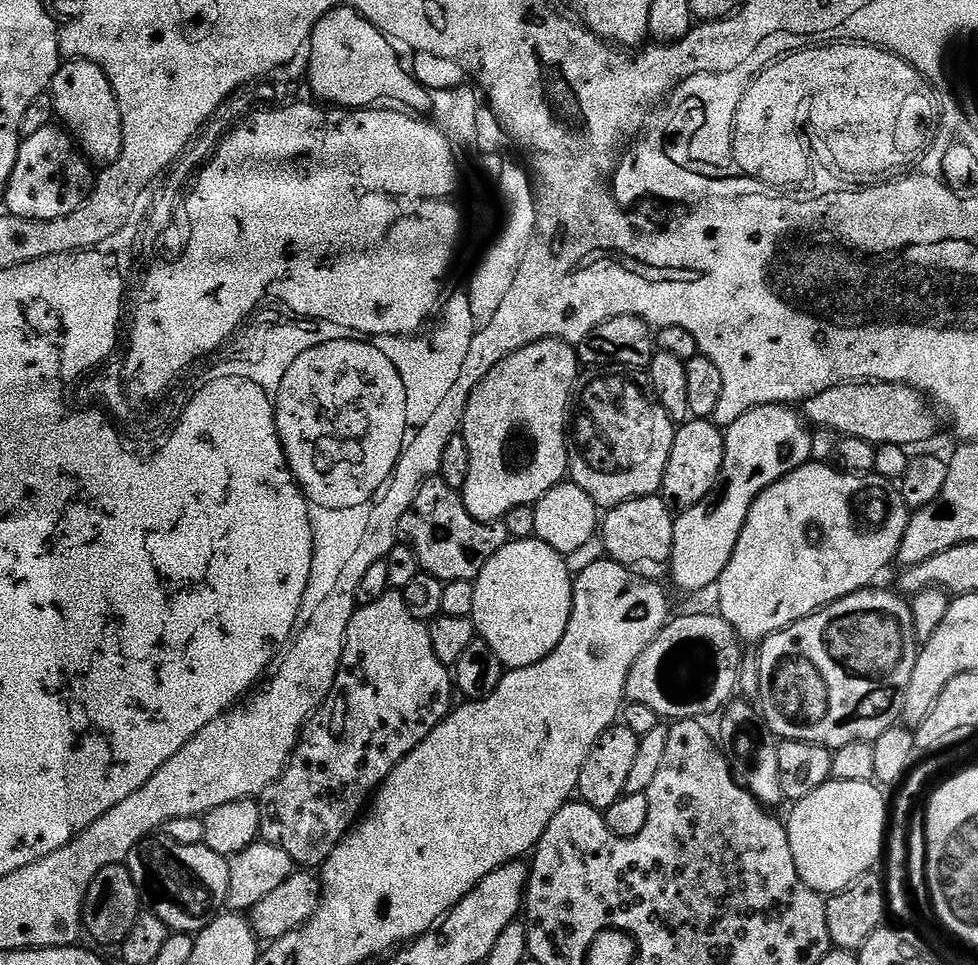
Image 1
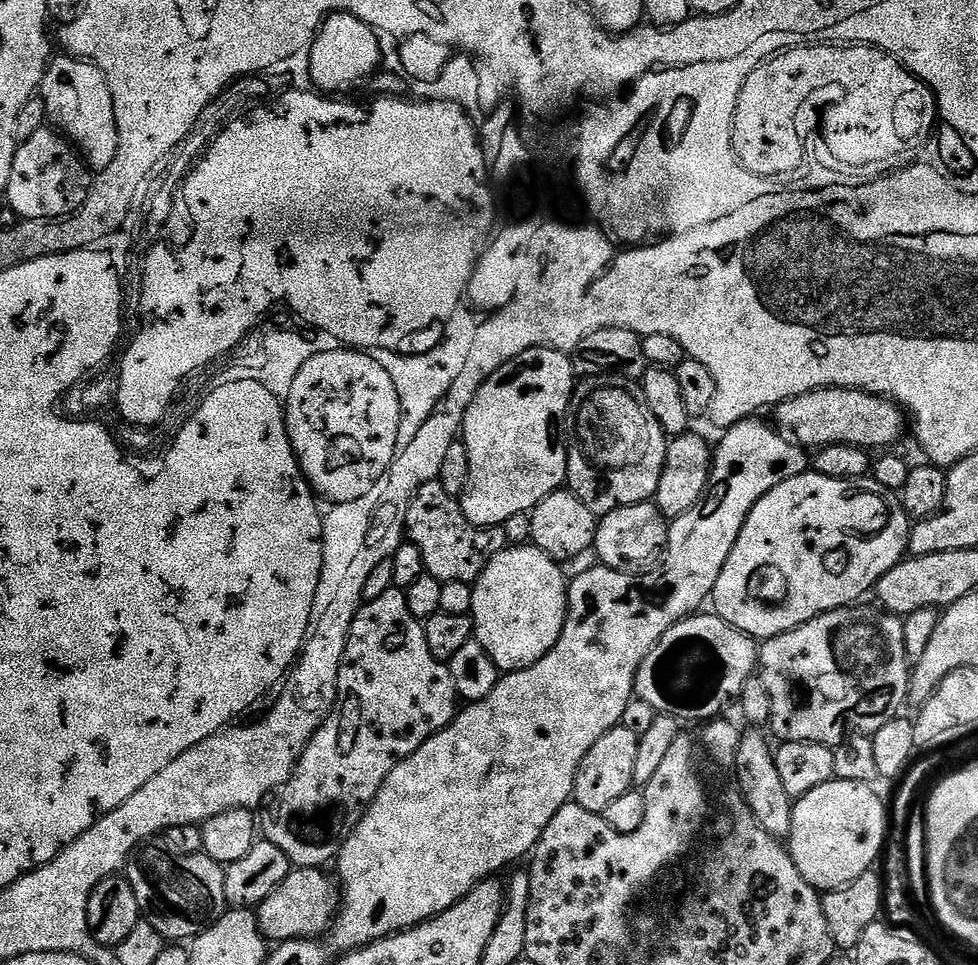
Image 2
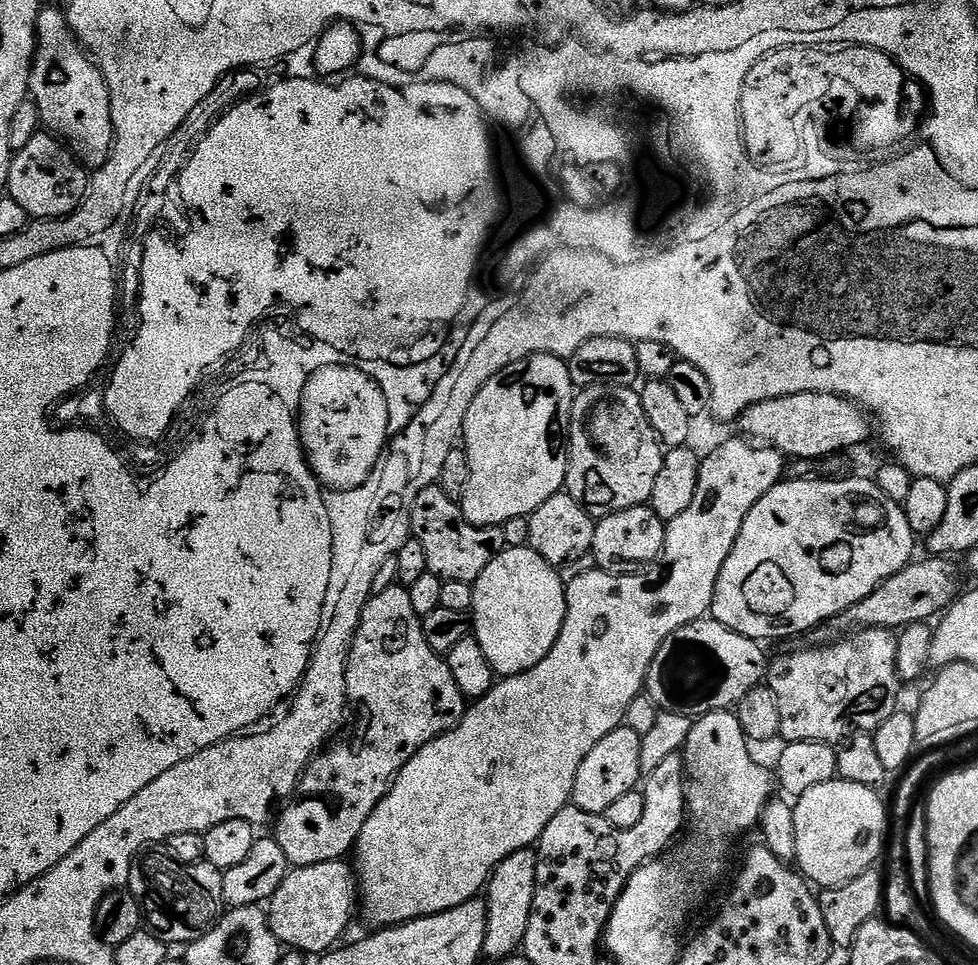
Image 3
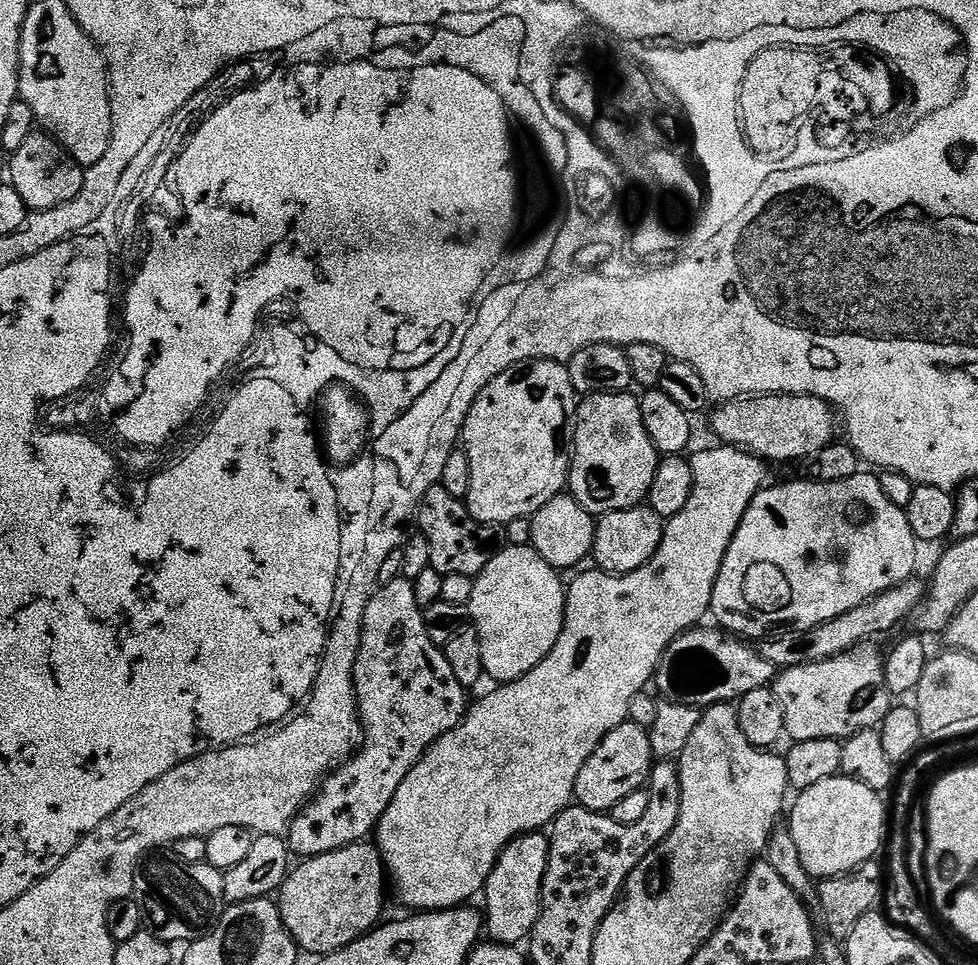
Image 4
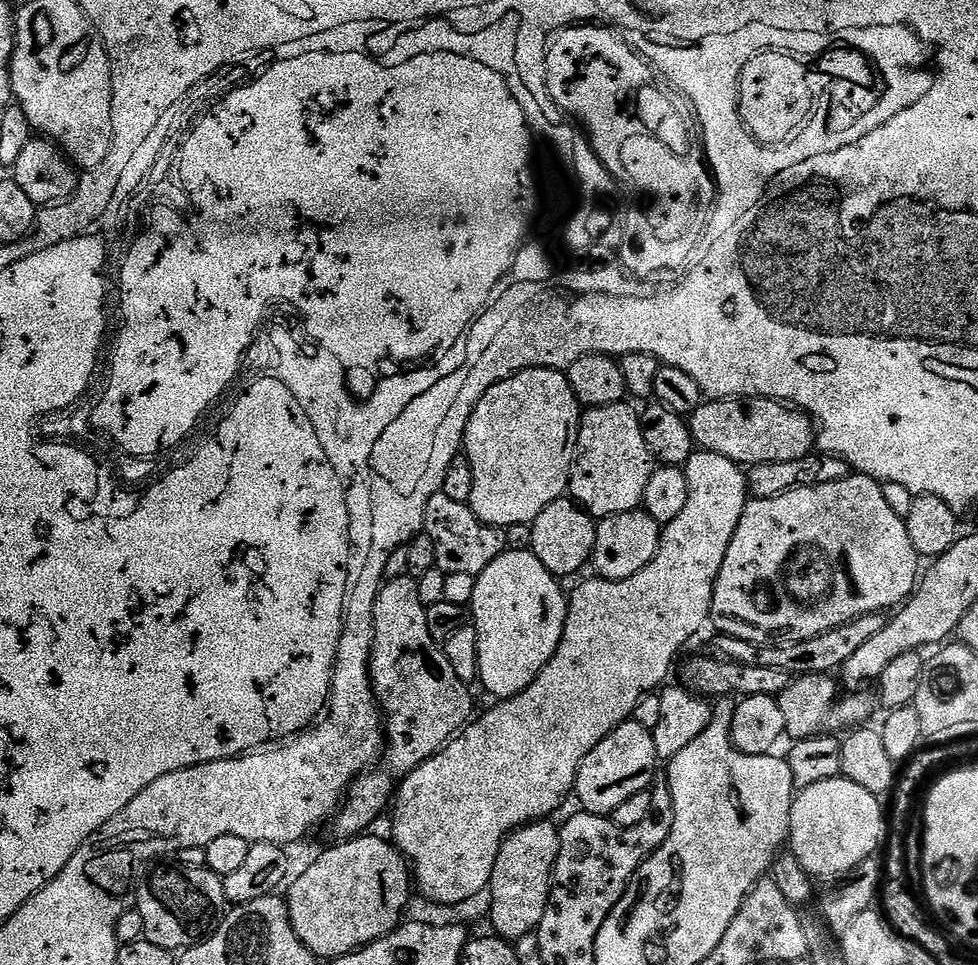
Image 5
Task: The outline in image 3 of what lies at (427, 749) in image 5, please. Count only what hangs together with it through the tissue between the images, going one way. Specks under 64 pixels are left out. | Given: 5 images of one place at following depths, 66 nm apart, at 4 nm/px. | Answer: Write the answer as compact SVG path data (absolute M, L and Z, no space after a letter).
M399 583L391 584L389 588L381 592L373 592L372 597L366 602L352 639L352 649L348 651L344 677L346 678L348 704L356 707L356 712L360 715L360 721L356 724L356 737L349 744L333 743L331 747L321 751L313 758L312 763L300 778L298 795L283 805L284 813L281 814L280 821L276 824L276 832L274 832L274 839L278 842L278 846L282 846L282 854L286 854L289 865L297 868L314 866L318 862L345 859L349 855L347 852L351 853L355 849L356 840L362 834L362 826L366 826L366 818L370 818L370 814L376 809L378 802L382 802L382 798L392 787L392 781L402 770L402 766L406 766L406 762L410 762L410 758L414 758L414 754L418 754L418 750L422 750L422 746L426 746L434 738L438 738L449 732L454 726L458 726L458 722L464 717L466 711L466 697L458 690L458 682L454 682L454 674L450 674L447 659L441 653L430 650L430 642L426 642L426 634L422 634L422 618L418 614L414 614L414 605L410 602L408 589Z

